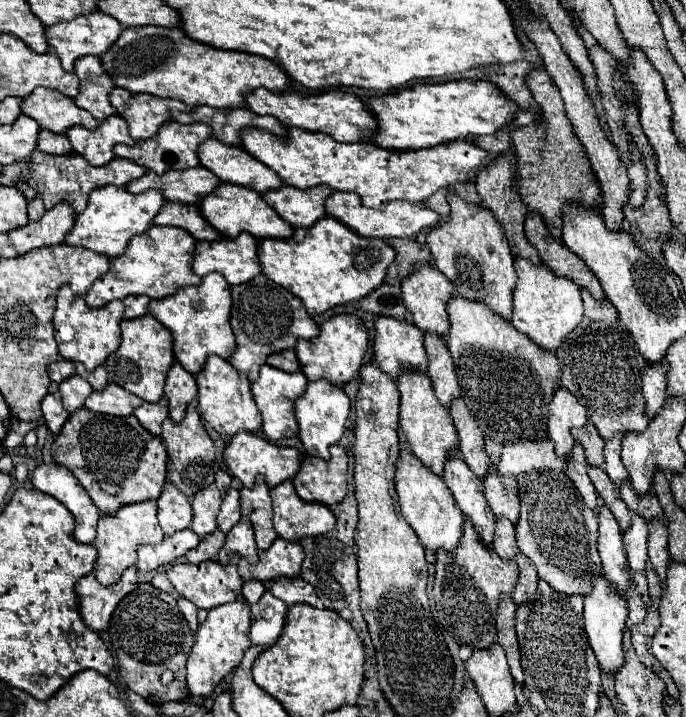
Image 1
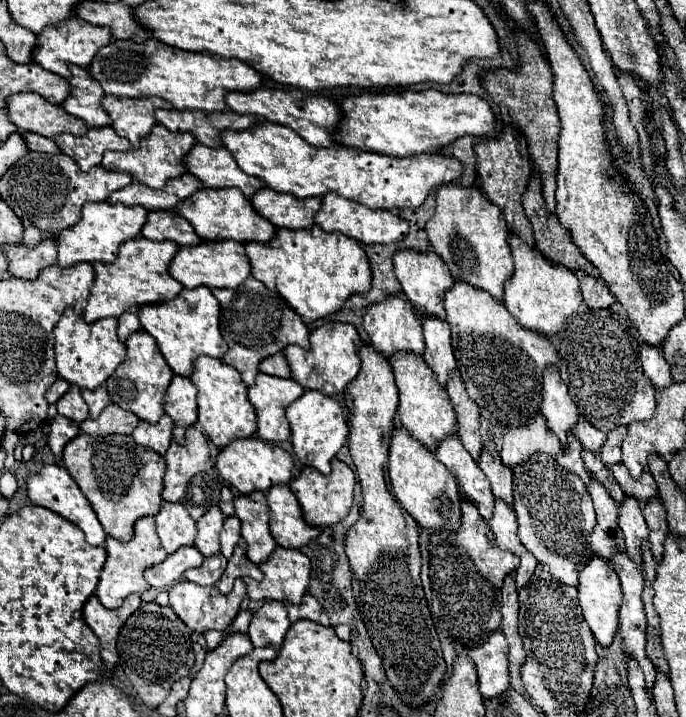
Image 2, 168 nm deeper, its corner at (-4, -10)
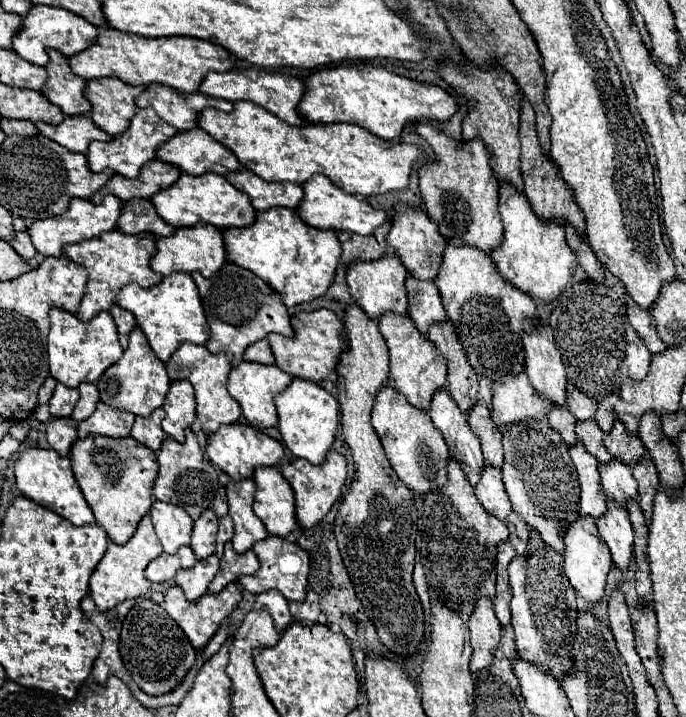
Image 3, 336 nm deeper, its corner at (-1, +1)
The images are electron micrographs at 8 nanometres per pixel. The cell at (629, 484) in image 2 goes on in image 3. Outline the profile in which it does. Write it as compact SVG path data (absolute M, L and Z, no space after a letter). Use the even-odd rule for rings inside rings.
M615 420L615 428L605 436L603 444L615 460L629 466L637 464L645 456L645 446L637 438L637 434L629 434L619 420Z

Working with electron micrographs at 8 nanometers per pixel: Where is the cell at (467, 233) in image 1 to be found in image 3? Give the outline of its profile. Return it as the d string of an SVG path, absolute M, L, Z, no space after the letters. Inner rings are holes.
M417 124L417 134L423 136L435 150L437 162L419 168L419 190L425 202L427 216L439 226L439 234L457 246L475 246L491 254L503 242L503 224L499 216L499 182L489 166L485 144L475 138L457 144L431 124Z

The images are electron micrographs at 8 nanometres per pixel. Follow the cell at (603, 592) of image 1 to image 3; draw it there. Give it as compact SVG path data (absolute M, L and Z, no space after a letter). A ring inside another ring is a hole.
M579 518L569 526L569 530L565 532L563 560L565 560L563 568L565 568L565 574L571 582L571 586L583 596L583 600L587 604L599 604L601 598L605 596L607 574L613 566L613 560L611 560L611 552L609 552L607 544L601 540L601 536L595 528L593 518Z

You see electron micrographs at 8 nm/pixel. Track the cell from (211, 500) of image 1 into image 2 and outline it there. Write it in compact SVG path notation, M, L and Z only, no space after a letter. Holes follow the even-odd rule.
M214 505L210 507L198 521L198 535L196 535L196 547L204 557L212 557L218 553L218 535L224 523L222 511Z

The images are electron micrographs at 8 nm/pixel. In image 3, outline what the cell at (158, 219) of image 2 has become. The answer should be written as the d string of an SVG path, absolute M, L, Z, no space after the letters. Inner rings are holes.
M129 200L123 204L123 214L117 228L125 234L151 232L155 236L171 236L175 228L167 224L155 210L151 200Z

